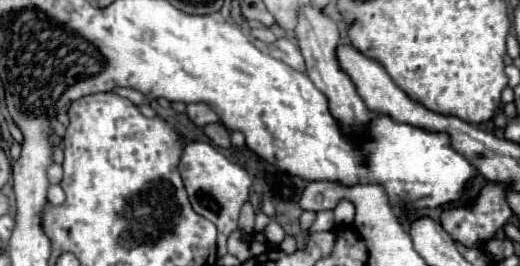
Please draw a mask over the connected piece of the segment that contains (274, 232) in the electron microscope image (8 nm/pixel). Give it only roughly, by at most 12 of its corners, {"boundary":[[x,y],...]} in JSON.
{"boundary":[[275,222],[265,228],[269,244],[281,244],[285,230]]}

